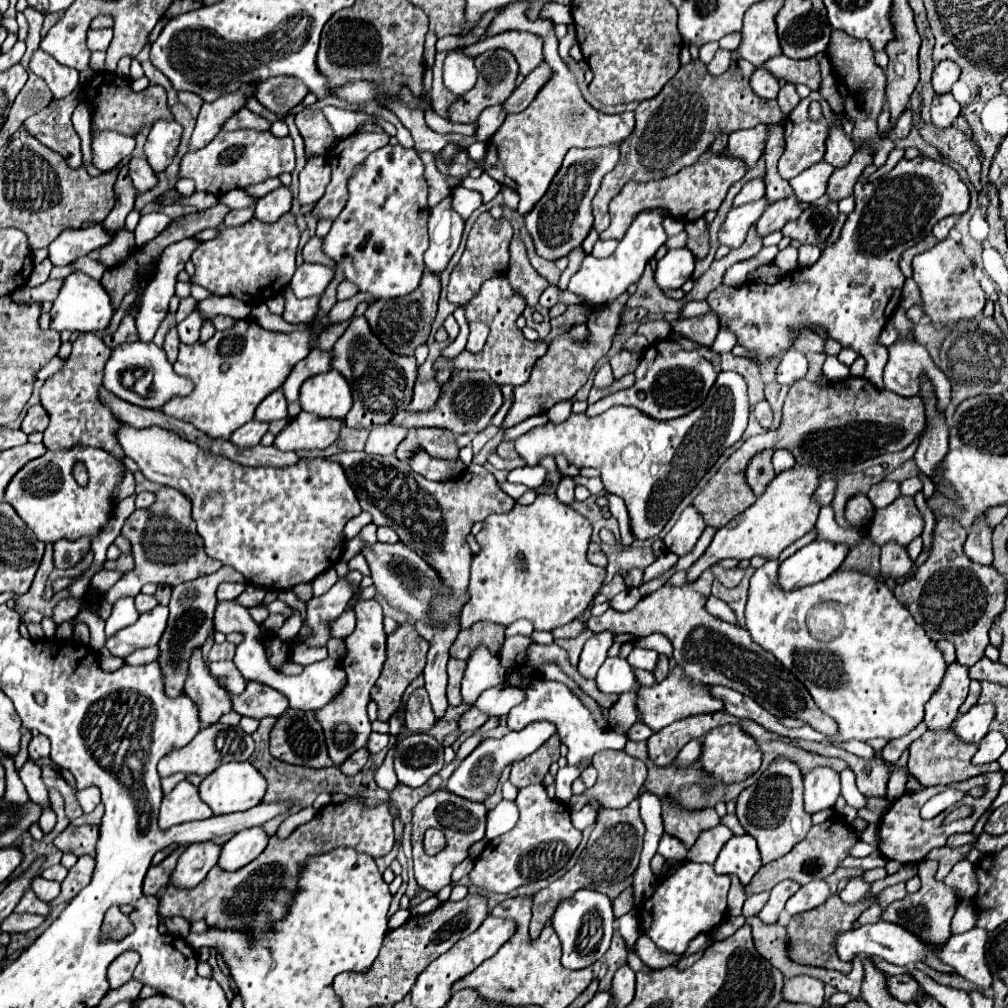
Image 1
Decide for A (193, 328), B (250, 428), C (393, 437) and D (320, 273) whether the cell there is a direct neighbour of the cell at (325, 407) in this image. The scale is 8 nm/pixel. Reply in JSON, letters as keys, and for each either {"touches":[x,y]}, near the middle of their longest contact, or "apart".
{"A":"apart","B":"apart","C":"apart","D":"apart"}

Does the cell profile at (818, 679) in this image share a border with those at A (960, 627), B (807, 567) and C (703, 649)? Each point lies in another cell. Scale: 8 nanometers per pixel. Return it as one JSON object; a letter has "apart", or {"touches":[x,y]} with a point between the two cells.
{"A":{"touches":[913,616]},"B":{"touches":[802,586]},"C":{"touches":[797,678]}}

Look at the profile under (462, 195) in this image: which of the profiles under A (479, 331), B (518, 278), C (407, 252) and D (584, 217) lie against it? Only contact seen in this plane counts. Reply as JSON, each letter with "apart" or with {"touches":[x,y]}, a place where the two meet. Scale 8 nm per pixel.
{"A":"apart","B":"apart","C":"apart","D":"apart"}

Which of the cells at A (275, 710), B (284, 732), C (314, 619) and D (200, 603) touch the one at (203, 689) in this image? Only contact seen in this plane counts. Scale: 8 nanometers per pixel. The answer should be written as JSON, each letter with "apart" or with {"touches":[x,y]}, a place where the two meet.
{"A":{"touches":[231,701]},"B":"apart","C":"apart","D":{"touches":[188,666]}}

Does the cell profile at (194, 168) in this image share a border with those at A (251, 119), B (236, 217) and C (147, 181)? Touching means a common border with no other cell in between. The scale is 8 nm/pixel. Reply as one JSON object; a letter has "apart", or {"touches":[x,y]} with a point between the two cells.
{"A":{"touches":[245,128]},"B":"apart","C":"apart"}

